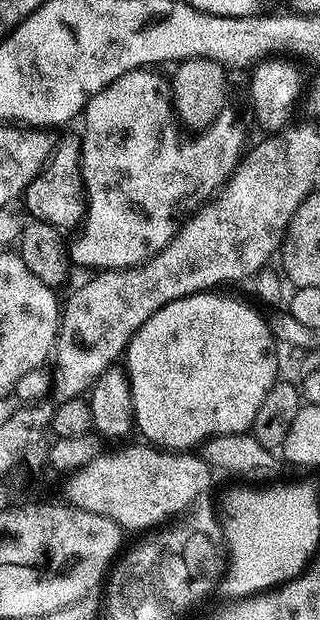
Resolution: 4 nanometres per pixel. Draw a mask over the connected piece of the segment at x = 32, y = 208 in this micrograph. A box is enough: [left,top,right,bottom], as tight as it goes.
[24,132,84,231]

